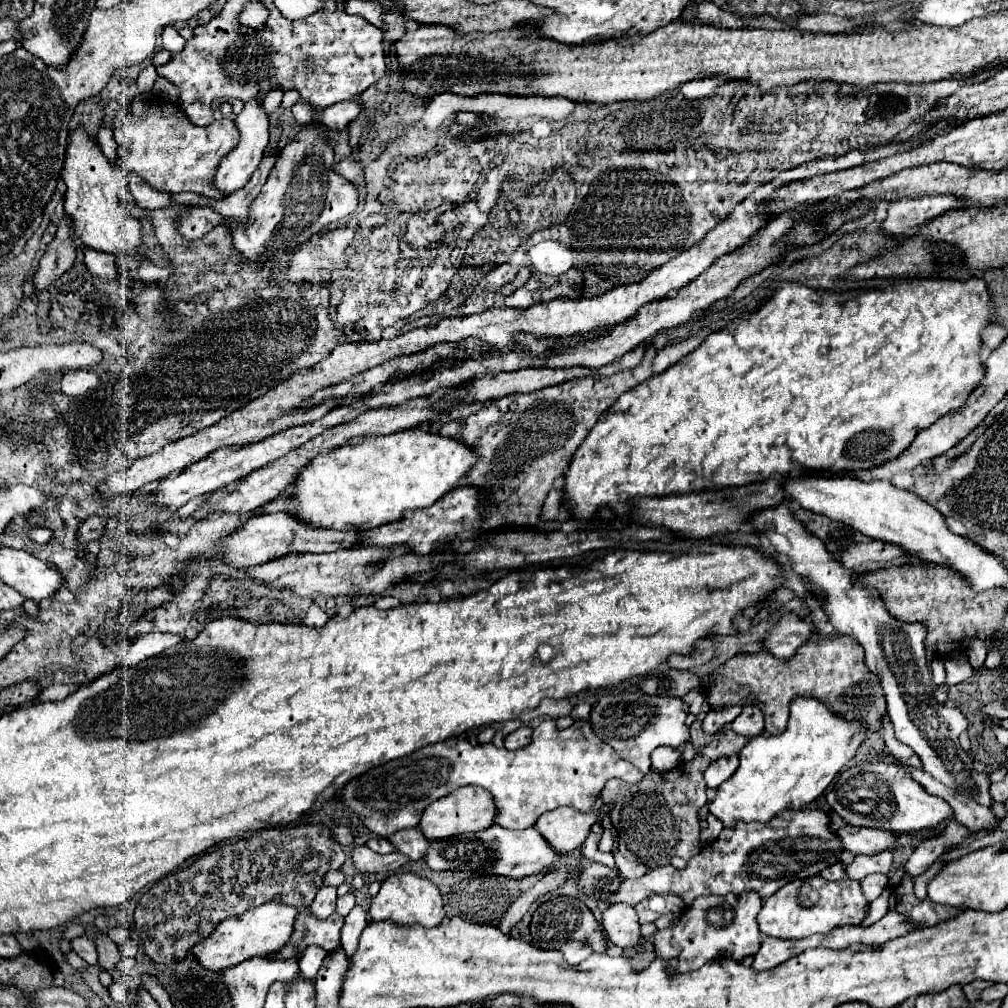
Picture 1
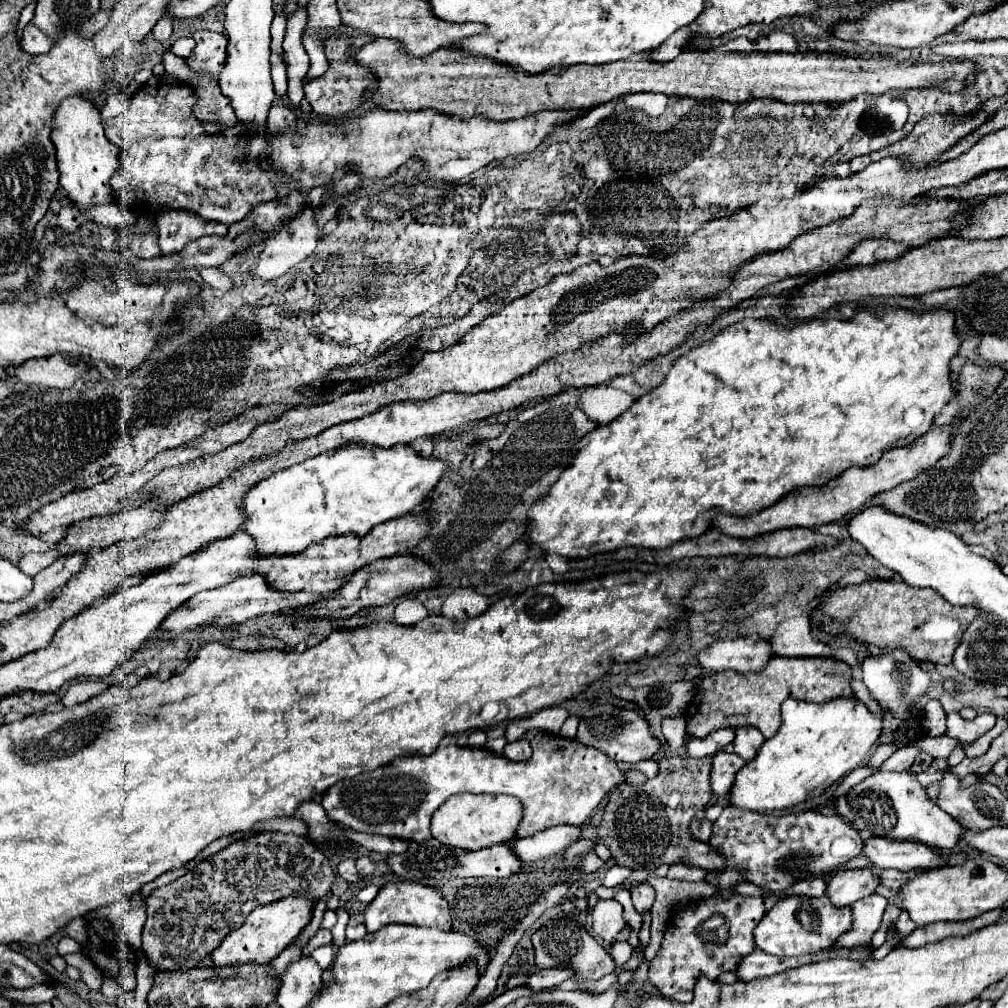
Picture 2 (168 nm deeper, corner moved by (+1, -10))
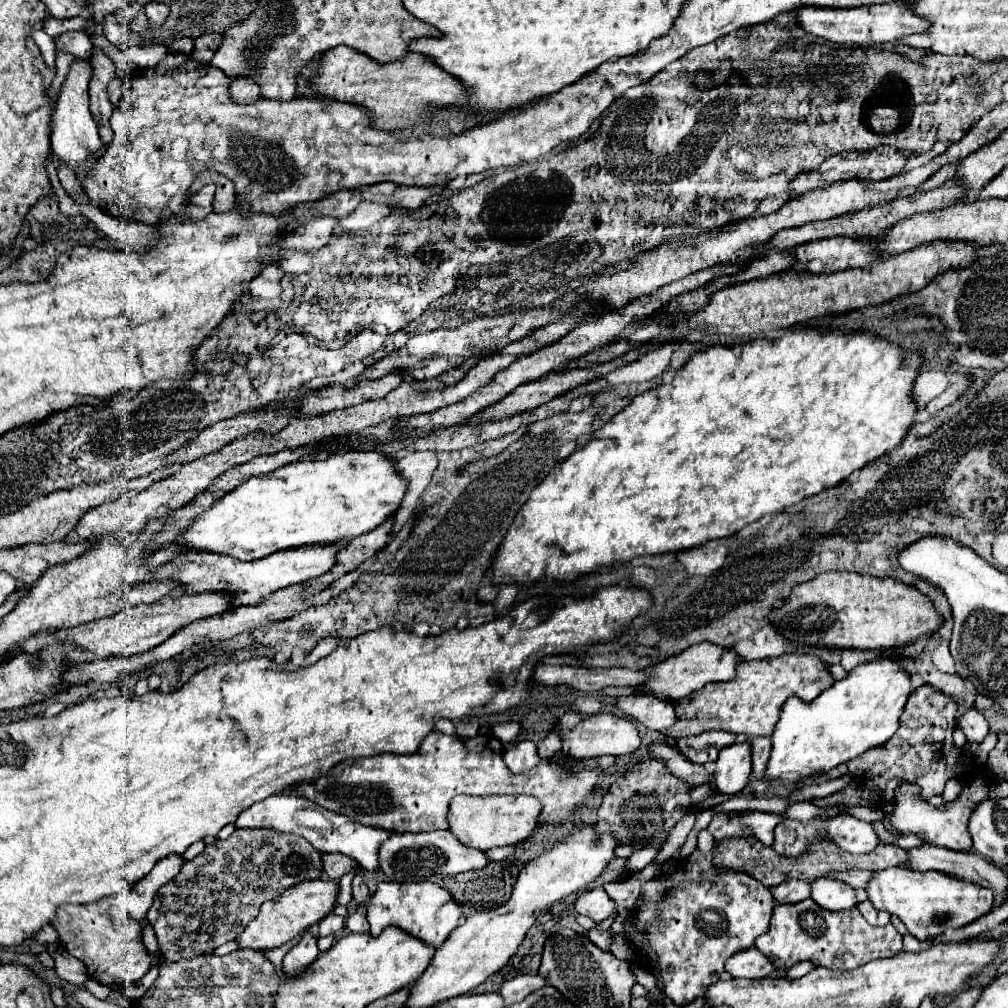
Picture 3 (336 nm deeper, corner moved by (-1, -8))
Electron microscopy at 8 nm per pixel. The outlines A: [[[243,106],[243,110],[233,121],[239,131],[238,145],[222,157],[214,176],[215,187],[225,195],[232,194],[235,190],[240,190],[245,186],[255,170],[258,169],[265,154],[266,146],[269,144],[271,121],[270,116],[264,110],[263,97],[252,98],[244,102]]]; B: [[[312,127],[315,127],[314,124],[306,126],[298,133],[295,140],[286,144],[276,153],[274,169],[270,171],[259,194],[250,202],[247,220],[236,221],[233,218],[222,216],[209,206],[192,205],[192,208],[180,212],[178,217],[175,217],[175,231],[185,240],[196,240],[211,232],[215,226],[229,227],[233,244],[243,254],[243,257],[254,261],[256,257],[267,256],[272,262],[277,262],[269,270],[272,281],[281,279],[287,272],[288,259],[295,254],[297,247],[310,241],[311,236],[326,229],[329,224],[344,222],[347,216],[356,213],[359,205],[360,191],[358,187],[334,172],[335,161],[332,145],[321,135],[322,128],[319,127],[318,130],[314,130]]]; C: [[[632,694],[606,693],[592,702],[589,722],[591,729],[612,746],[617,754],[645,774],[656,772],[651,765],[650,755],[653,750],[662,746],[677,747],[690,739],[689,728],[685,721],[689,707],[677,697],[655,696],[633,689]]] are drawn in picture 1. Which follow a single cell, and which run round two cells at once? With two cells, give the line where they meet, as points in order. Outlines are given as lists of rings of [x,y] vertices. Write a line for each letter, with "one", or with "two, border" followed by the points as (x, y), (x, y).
A: one
B: one
C: one

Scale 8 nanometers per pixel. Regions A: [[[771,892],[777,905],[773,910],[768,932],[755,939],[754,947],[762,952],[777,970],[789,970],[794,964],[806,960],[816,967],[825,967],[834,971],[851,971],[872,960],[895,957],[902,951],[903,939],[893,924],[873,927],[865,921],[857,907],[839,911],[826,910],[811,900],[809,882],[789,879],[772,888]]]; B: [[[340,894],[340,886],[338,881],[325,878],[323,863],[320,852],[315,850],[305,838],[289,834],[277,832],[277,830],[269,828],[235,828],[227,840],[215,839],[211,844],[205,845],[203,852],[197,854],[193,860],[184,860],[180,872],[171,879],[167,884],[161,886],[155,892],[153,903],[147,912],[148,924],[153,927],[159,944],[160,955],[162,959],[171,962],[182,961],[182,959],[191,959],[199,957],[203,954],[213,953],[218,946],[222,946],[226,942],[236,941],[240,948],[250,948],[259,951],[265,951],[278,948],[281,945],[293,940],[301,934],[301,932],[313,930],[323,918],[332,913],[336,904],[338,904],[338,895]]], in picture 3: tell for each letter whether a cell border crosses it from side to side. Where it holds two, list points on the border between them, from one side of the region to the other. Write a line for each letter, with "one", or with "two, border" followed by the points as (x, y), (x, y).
A: two, border (809, 897), (807, 896), (801, 901), (794, 903), (777, 904)
B: two, border (324, 878), (301, 881), (276, 897), (268, 899), (236, 940)

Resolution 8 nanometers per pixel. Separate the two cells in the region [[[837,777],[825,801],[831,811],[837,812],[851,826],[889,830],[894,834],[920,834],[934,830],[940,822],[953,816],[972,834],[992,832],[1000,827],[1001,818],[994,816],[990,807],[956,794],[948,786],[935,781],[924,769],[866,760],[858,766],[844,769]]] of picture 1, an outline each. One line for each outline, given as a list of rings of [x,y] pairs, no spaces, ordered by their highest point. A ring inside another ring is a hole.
[[[866,760],[844,769],[837,777],[825,801],[831,811],[837,812],[851,826],[889,830],[894,834],[920,834],[934,830],[940,822],[953,816],[946,800],[933,796],[925,786],[919,785],[903,764]]]
[[[903,765],[903,767],[908,771],[910,777],[914,778],[919,785],[925,786],[930,794],[946,800],[953,810],[954,820],[966,827],[968,832],[972,834],[981,831],[992,832],[1000,827],[1001,818],[994,816],[990,807],[982,806],[971,798],[956,794],[948,786],[943,786],[941,782],[935,781],[935,778],[930,777],[930,774],[927,774],[924,769],[909,765]]]

